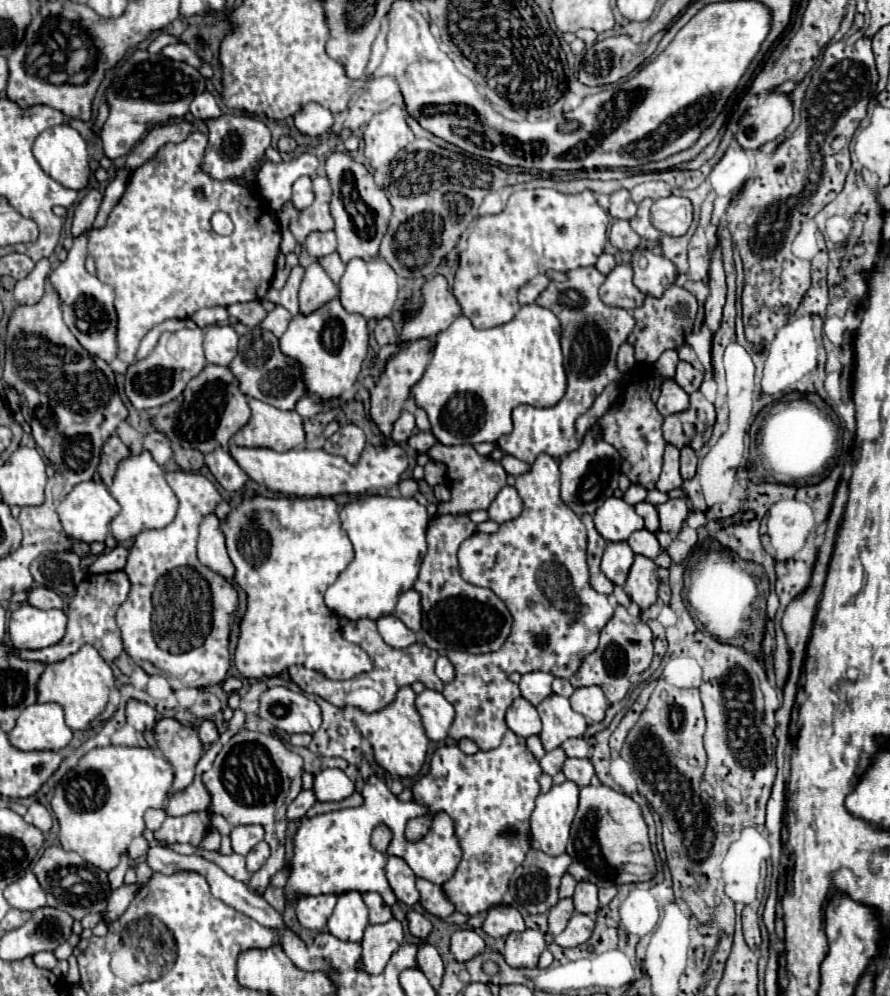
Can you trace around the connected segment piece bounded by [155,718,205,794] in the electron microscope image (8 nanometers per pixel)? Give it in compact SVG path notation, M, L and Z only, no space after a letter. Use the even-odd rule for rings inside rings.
M161 718L155 726L155 742L175 770L175 780L169 794L185 790L195 778L195 766L205 750L197 730L177 722L175 718Z

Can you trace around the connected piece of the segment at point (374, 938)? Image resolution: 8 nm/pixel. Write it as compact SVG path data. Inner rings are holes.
M391 918L385 924L369 924L361 942L361 960L359 968L367 974L381 974L391 954L403 942L403 926L399 920Z

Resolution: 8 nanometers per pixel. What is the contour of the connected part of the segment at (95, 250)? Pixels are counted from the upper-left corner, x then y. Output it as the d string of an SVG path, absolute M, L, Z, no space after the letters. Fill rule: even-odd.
M191 132L183 142L179 144L165 144L163 148L157 150L157 154L147 160L143 166L135 168L131 172L131 178L129 178L129 184L121 196L121 200L115 204L115 208L109 212L109 218L105 222L103 228L95 228L95 230L89 230L87 232L87 250L89 254L93 256L95 260L95 266L97 266L97 278L109 286L115 288L115 310L117 310L117 316L119 316L119 322L117 322L117 342L119 342L119 358L125 362L125 364L133 364L135 360L135 354L137 354L137 348L139 348L139 342L143 340L143 336L157 324L165 322L165 320L171 320L171 318L191 318L199 308L213 308L213 306L229 306L229 304L235 304L235 302L251 302L251 300L261 300L265 298L269 286L271 286L271 280L273 280L273 274L275 274L275 258L279 254L279 244L281 244L281 228L279 228L279 222L277 222L277 214L261 200L259 192L255 190L255 184L257 184L257 170L261 168L263 162L255 164L253 170L247 172L245 180L239 182L239 180L215 180L211 178L207 172L203 172L203 154L205 154L205 148L207 148L207 136L203 132ZM215 212L227 212L233 220L233 232L231 236L219 236L213 228L211 228L211 216Z

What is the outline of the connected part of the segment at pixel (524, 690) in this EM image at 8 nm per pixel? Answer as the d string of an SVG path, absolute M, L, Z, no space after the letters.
M529 672L529 674L523 674L521 680L519 680L519 690L521 690L521 696L527 698L533 706L537 706L543 698L551 696L551 682L555 678L547 672Z

